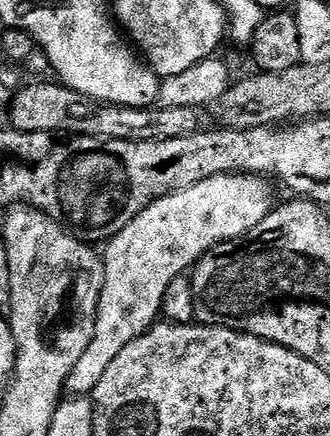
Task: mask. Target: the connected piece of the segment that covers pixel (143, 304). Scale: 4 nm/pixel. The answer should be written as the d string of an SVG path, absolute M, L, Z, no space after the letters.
M224 173L203 179L203 183L195 183L189 189L180 189L170 197L151 203L123 231L109 238L103 249L105 263L105 282L103 295L99 299L99 311L95 325L95 339L91 339L91 347L75 363L71 375L65 384L66 390L73 395L92 394L93 388L103 379L103 371L111 367L115 355L127 347L137 337L142 337L148 329L158 324L162 316L161 305L165 302L165 292L171 279L188 274L197 262L210 253L222 241L234 241L237 237L246 237L248 233L274 208L275 201L265 197L266 178L248 173Z

